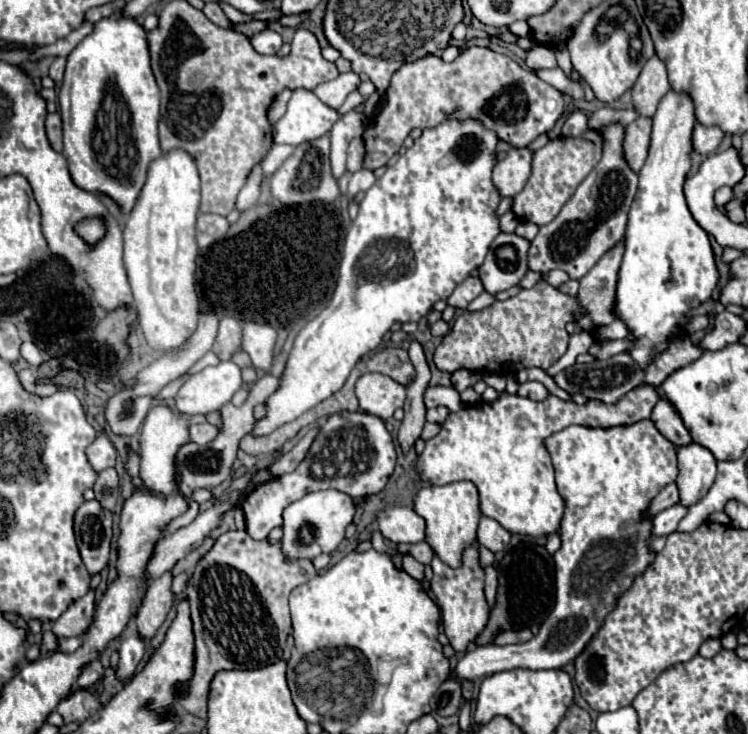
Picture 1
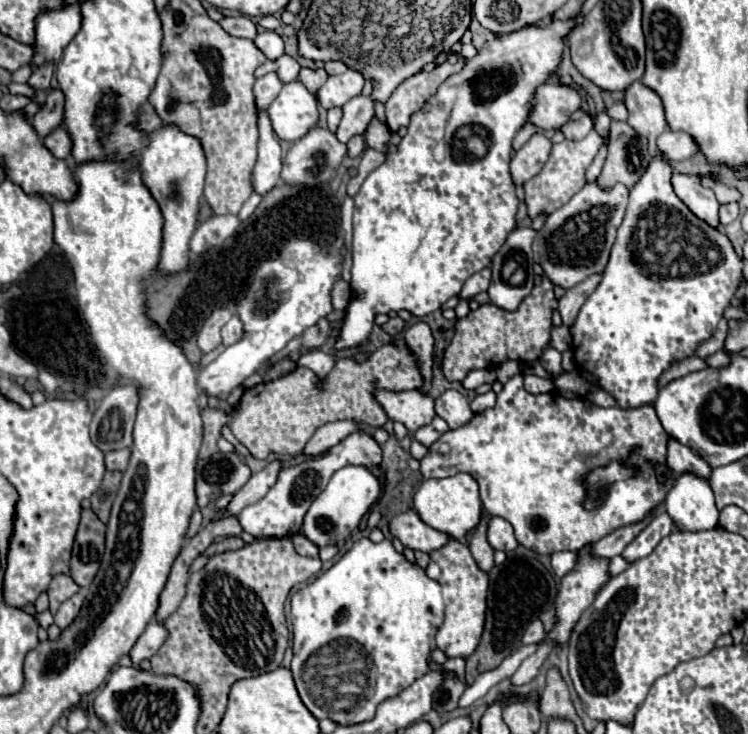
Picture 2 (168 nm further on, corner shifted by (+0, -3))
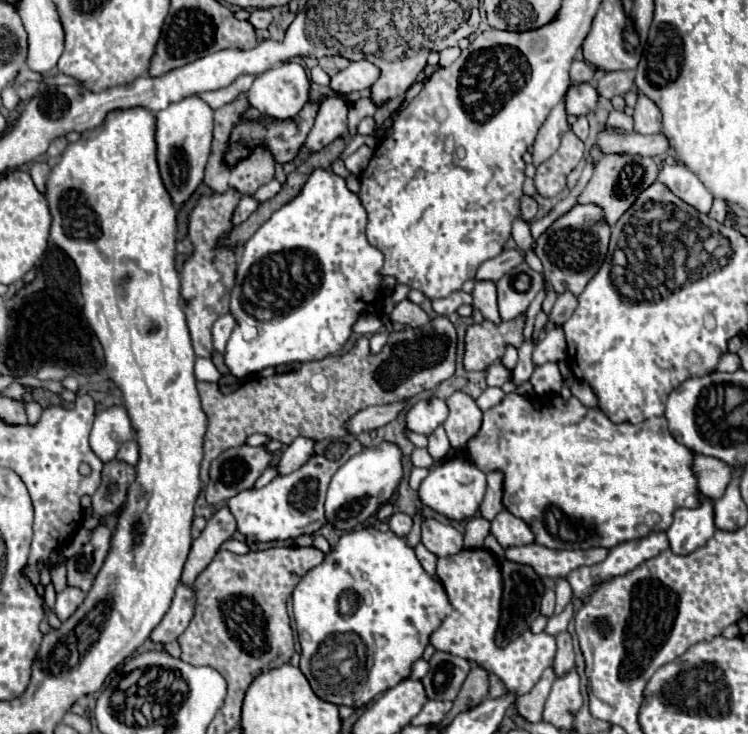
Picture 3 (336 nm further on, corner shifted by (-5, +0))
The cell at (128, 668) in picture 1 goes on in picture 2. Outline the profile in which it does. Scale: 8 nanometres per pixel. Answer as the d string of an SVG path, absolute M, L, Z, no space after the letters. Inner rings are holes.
M151 621L145 627L143 635L133 645L133 649L129 651L131 663L137 667L143 659L151 659L157 653L157 649L161 647L161 643L165 643L165 627L157 621Z

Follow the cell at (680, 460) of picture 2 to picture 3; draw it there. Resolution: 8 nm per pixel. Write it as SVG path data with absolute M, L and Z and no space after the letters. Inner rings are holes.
M694 456L694 472L700 492L710 500L718 500L732 478L732 466L710 456Z

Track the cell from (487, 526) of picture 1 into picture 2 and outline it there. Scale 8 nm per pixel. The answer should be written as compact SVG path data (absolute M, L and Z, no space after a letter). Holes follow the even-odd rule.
M489 517L487 521L487 541L495 551L513 551L519 543L513 535L513 527L501 517Z

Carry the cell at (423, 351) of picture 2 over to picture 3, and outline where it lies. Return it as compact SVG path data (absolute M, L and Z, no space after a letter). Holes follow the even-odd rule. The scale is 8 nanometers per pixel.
M404 298L390 312L390 320L398 320L402 324L408 324L412 328L418 328L418 326L426 324L426 320L430 320L430 318L428 318L428 314L418 304L414 304L408 298Z

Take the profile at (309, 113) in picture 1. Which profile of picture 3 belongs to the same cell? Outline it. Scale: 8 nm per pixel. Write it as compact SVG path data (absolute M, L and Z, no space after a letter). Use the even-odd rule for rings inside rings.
M282 62L274 68L262 72L260 76L256 76L256 80L254 80L252 88L246 92L246 96L248 96L250 106L254 106L256 110L260 110L266 116L274 116L274 118L282 120L282 118L290 118L302 110L302 106L310 98L310 82L308 82L306 70L300 64Z

